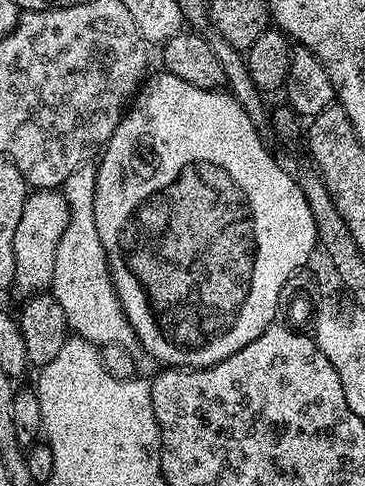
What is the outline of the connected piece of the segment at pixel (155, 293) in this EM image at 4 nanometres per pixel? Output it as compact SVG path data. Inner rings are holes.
M167 72L159 73L153 73L136 91L136 96L125 110L118 128L114 128L114 136L110 136L107 146L99 155L94 192L94 228L98 228L98 240L102 240L102 248L106 252L112 289L116 291L126 312L130 328L134 328L141 351L145 355L148 353L154 361L161 362L159 365L164 368L205 370L207 366L234 356L234 352L246 348L250 340L258 340L258 336L262 336L262 332L266 332L277 321L276 309L281 309L282 295L288 282L305 269L304 265L307 264L312 249L317 249L316 226L310 205L295 177L289 171L287 174L276 163L275 156L260 139L263 138L261 131L256 129L250 116L242 112L242 104L238 104L232 94L223 89L194 88L194 84L178 80L178 76Z

